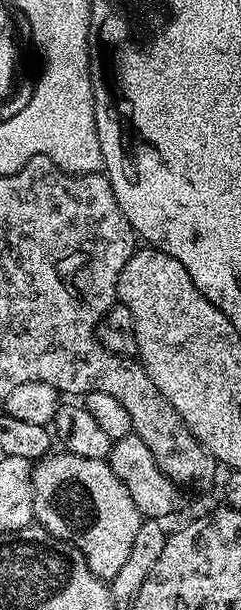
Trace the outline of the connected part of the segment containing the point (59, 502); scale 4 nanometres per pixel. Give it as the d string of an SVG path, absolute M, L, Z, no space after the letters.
M67 452L53 453L39 459L32 468L32 513L35 521L56 538L61 538L71 546L77 546L94 576L111 580L118 576L122 564L130 557L130 548L134 548L134 538L142 521L140 510L130 500L126 484L114 476L114 472L104 460L90 460L86 456L74 456Z

